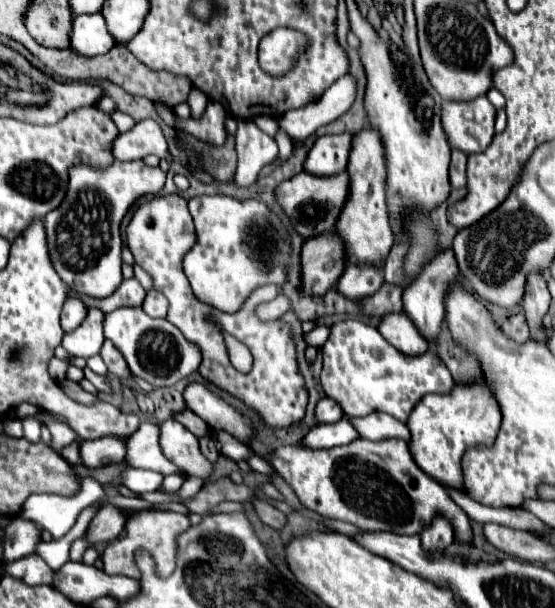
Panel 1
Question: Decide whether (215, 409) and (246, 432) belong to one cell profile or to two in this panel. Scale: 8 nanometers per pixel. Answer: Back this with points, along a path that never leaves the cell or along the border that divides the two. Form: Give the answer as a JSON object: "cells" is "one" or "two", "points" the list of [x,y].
{"cells":"one","points":[[230,420]]}

